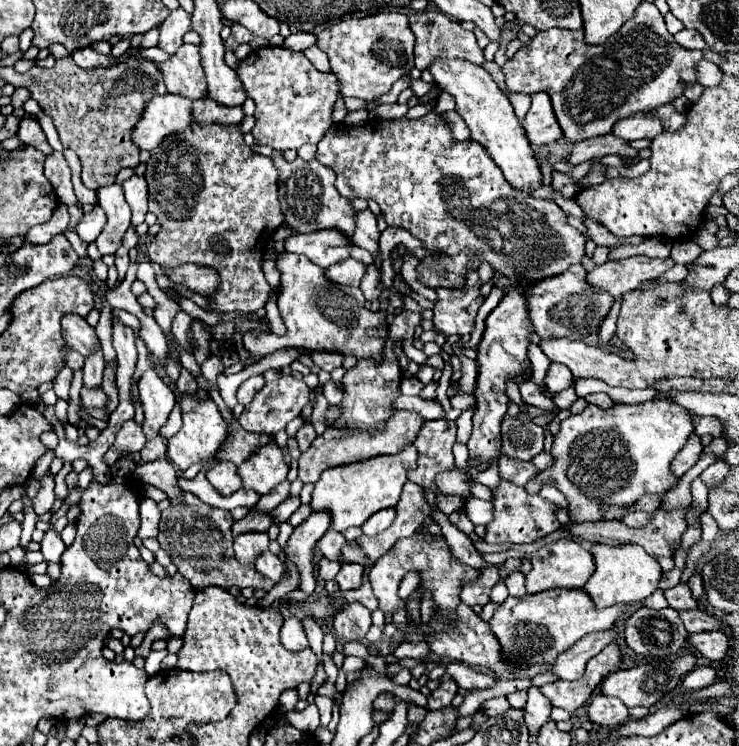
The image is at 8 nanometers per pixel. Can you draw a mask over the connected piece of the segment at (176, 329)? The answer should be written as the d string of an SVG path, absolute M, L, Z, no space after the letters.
M179 311L172 321L171 330L178 342L188 351L193 352L186 335L191 322L192 317L189 314L184 311Z

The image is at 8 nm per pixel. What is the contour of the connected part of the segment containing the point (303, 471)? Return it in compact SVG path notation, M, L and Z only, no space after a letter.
M398 410L392 416L392 422L384 428L380 434L356 434L356 430L336 430L336 428L326 428L322 436L318 436L312 446L300 454L298 458L298 478L304 484L312 484L318 480L318 476L326 468L336 468L336 466L346 466L352 462L362 462L368 458L376 458L382 454L398 454L406 444L412 444L416 438L416 430L420 430L420 422L424 422L416 412L408 410Z

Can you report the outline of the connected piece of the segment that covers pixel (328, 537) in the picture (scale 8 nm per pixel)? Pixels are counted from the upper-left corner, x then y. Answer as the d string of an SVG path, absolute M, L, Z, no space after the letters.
M328 530L328 532L320 538L318 548L320 548L320 552L322 552L328 560L338 560L338 558L342 556L342 546L344 546L344 542L346 542L346 538L344 538L342 534L336 534L336 532Z

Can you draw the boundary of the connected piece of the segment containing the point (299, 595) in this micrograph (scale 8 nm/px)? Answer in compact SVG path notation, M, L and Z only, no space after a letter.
M364 578L364 584L358 588L358 590L348 590L348 592L342 592L342 590L336 590L334 594L330 594L328 590L314 590L310 596L302 590L292 590L288 592L286 596L278 598L272 606L280 612L280 616L286 620L286 618L292 618L292 610L294 610L294 616L298 620L306 620L306 618L312 618L316 620L318 624L330 624L332 618L348 604L352 602L360 602L362 606L366 606L370 612L374 612L378 606L376 606L376 598L372 594L372 588L368 586L368 578Z

